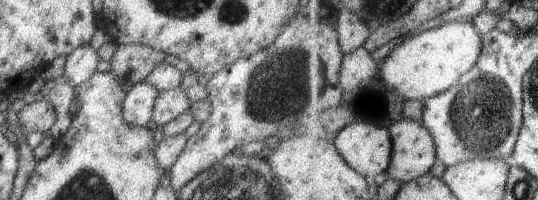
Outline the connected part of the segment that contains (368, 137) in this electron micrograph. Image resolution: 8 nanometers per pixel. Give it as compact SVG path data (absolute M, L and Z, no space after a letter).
M355 122L335 139L339 151L359 173L374 178L385 173L394 160L394 137L390 128Z

